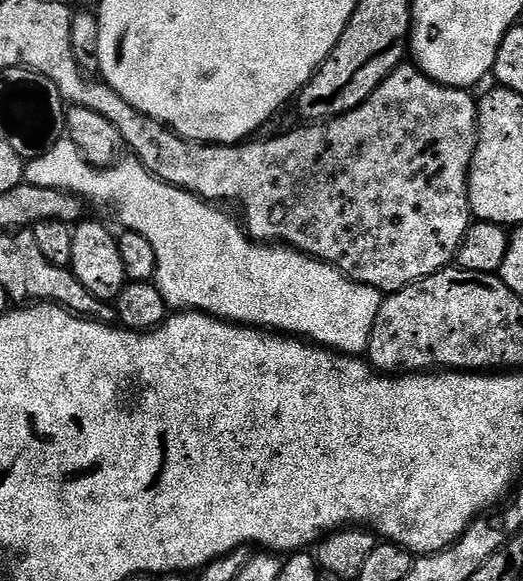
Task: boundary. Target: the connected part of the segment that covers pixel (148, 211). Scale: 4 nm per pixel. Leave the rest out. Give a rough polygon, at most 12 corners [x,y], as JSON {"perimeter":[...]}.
{"perimeter":[[74,143],[24,182],[155,248],[166,308],[361,357],[364,283]]}

